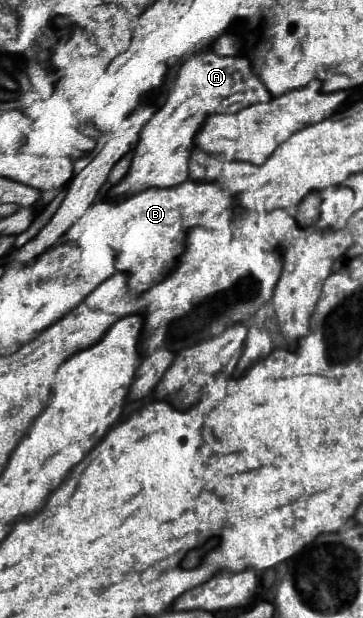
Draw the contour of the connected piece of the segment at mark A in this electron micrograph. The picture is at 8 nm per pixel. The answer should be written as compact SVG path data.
M204 51L198 53L196 61L194 57L186 61L182 71L186 73L178 77L178 81L174 81L166 103L142 127L132 165L122 181L112 185L112 189L106 193L108 201L124 201L130 195L136 195L150 187L166 189L184 183L188 179L188 157L194 147L194 135L208 115L236 113L254 103L272 99L264 83L256 77L250 61L244 57L218 57L212 51Z

